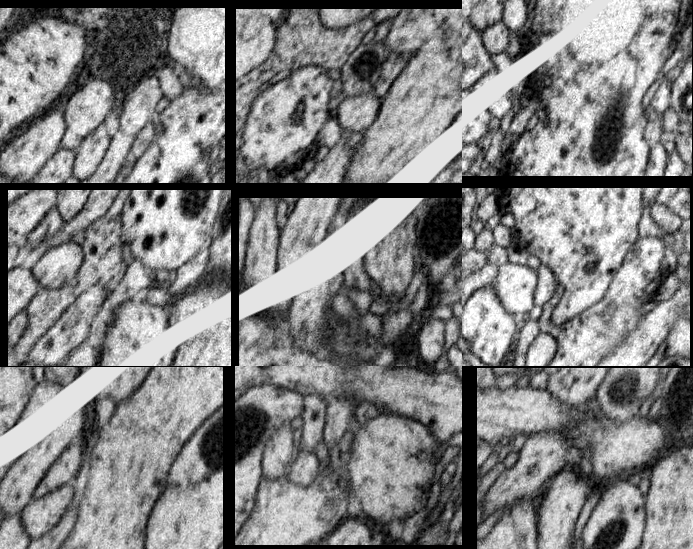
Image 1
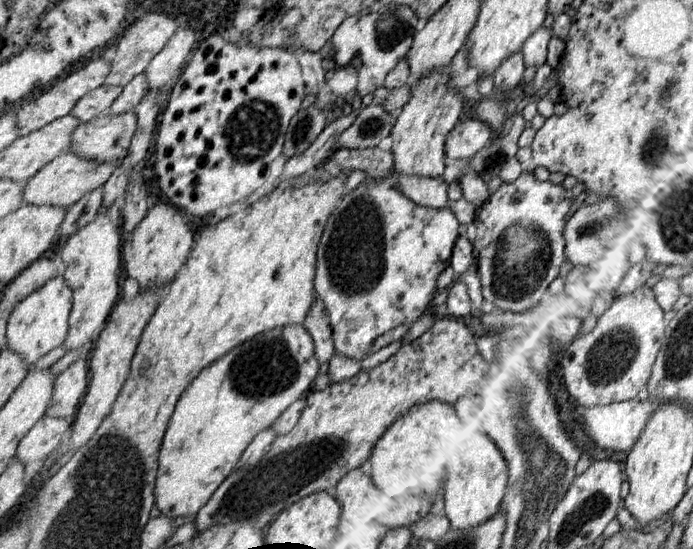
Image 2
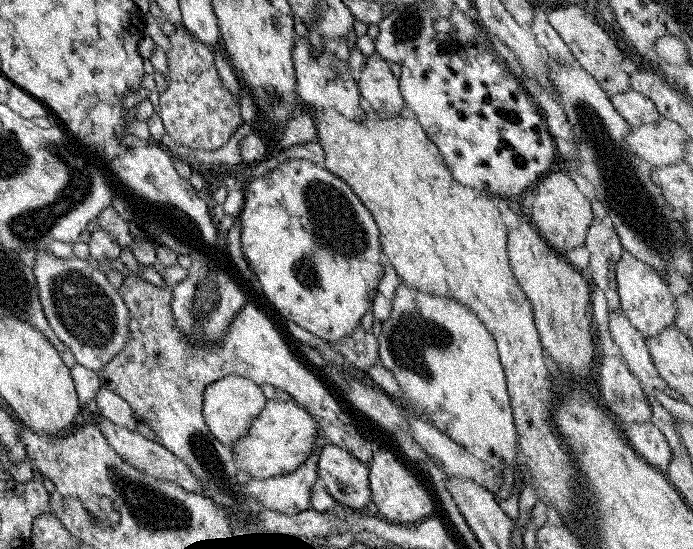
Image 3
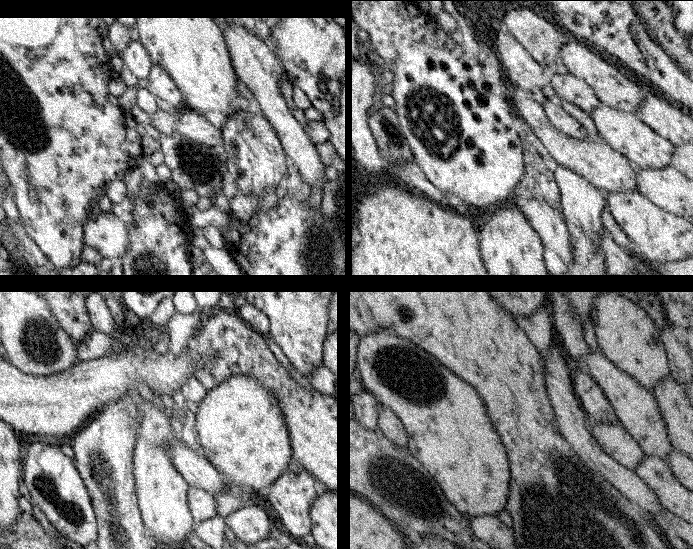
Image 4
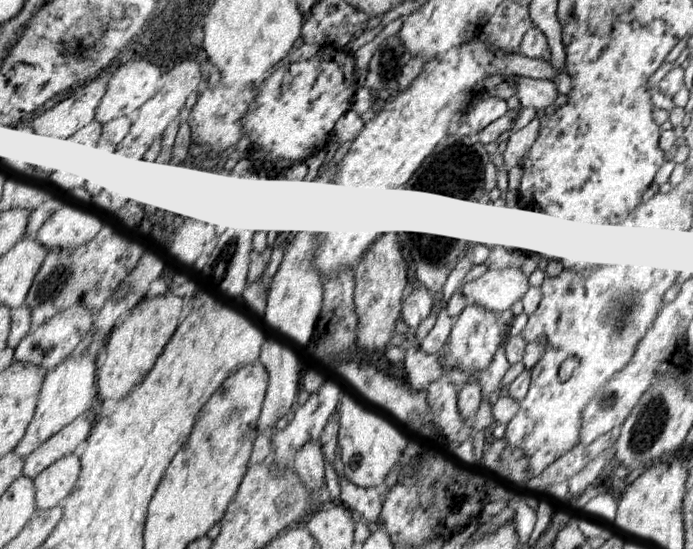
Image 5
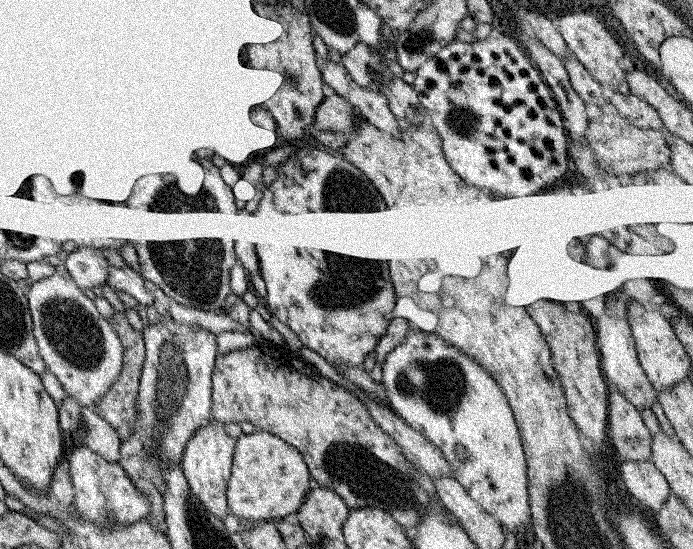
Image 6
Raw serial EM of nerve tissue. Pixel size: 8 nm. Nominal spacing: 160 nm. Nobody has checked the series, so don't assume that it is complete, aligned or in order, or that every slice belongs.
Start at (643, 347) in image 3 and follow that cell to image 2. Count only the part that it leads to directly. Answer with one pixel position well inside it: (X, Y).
(90, 256)

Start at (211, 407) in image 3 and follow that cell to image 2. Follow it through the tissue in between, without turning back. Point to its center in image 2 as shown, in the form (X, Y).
(475, 483)

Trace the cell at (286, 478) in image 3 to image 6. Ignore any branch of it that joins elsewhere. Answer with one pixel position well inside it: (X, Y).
(265, 539)

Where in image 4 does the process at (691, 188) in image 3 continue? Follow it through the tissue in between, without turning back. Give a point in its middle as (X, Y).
(610, 172)

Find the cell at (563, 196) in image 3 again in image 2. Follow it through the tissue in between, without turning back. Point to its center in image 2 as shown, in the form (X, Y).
(158, 246)

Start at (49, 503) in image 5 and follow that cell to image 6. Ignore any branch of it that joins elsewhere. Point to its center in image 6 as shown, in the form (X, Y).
(643, 480)

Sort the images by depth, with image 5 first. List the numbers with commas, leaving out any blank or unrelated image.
5, 1, 4, 2, 6, 3

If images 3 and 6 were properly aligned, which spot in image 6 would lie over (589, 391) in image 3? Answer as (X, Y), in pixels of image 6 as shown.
(590, 420)

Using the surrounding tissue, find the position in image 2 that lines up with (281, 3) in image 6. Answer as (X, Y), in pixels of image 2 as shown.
(447, 18)

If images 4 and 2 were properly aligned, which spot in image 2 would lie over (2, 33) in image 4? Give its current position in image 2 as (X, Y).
(671, 52)

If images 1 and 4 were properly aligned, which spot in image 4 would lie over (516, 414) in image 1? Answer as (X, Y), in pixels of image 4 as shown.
(147, 374)

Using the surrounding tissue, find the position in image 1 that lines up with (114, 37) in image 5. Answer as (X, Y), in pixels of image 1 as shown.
(83, 60)

